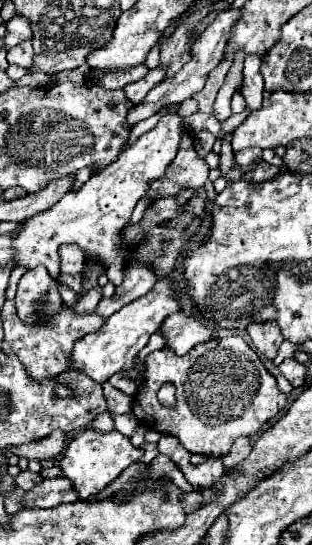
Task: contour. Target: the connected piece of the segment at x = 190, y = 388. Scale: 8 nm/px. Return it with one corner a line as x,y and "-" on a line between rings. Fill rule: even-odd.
242,337
210,339
206,343
196,345
192,351
188,351
188,355
182,355
182,357
172,355
172,351
168,351
168,349
158,349
146,357
144,365
146,365
146,369
144,369
146,381
134,397
134,405
132,405
134,415
148,429
154,429
160,433
170,433
170,435
178,437
180,443
190,453
200,453
200,455
208,455
208,457
224,457
238,437
256,435
286,405
286,395
278,389
276,379
268,373
268,369
260,361
260,357
248,347
248,343
-
168,381
172,381
176,385
178,403
174,409
162,407
156,399
158,389

